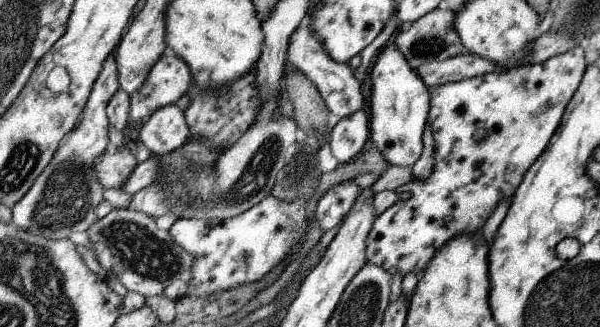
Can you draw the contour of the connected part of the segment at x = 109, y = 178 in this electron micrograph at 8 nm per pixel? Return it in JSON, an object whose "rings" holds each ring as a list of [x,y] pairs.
{"rings":[[[122,146],[116,153],[100,155],[94,161],[94,171],[103,187],[122,189],[137,165],[133,149]]]}

